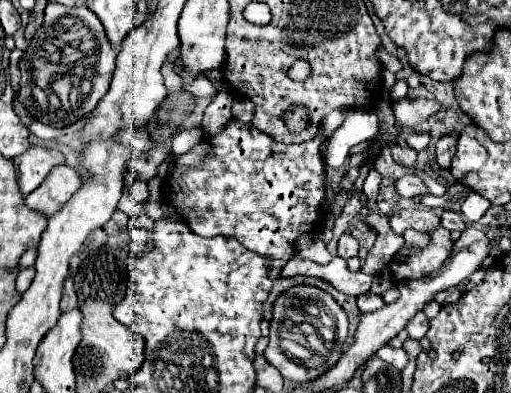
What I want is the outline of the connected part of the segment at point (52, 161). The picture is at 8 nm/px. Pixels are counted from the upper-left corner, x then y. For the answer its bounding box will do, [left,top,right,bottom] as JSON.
[17,146,65,196]

